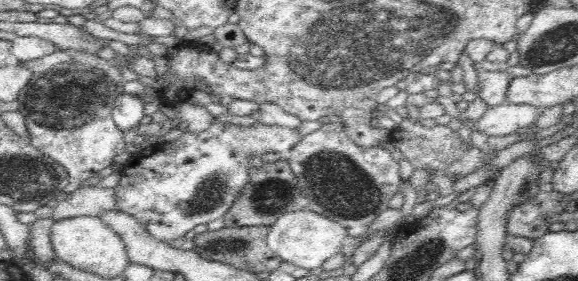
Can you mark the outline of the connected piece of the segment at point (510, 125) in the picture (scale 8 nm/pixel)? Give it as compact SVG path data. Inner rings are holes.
M503 104L488 108L475 123L474 130L487 136L502 137L517 133L517 130L535 123L539 108L527 104Z

